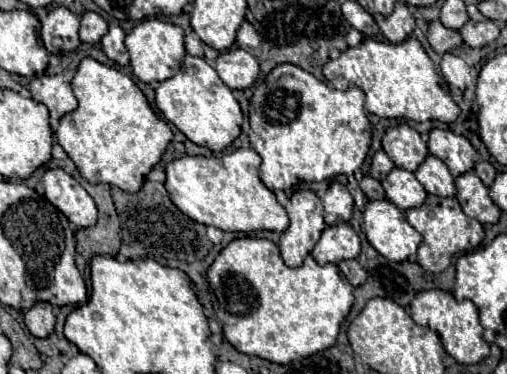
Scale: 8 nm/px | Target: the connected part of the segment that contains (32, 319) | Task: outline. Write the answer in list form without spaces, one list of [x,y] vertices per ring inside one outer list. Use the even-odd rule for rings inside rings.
[[[37,302],[35,306],[31,306],[25,316],[25,326],[29,328],[29,332],[37,338],[47,338],[53,328],[55,328],[55,314],[53,314],[53,306],[49,302]]]

